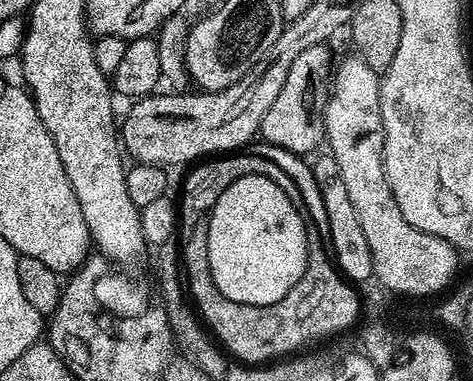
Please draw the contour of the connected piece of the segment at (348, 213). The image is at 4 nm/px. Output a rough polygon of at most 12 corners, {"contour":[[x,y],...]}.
{"contour":[[330,153],[312,165],[340,275],[355,285],[375,270],[341,169]]}

